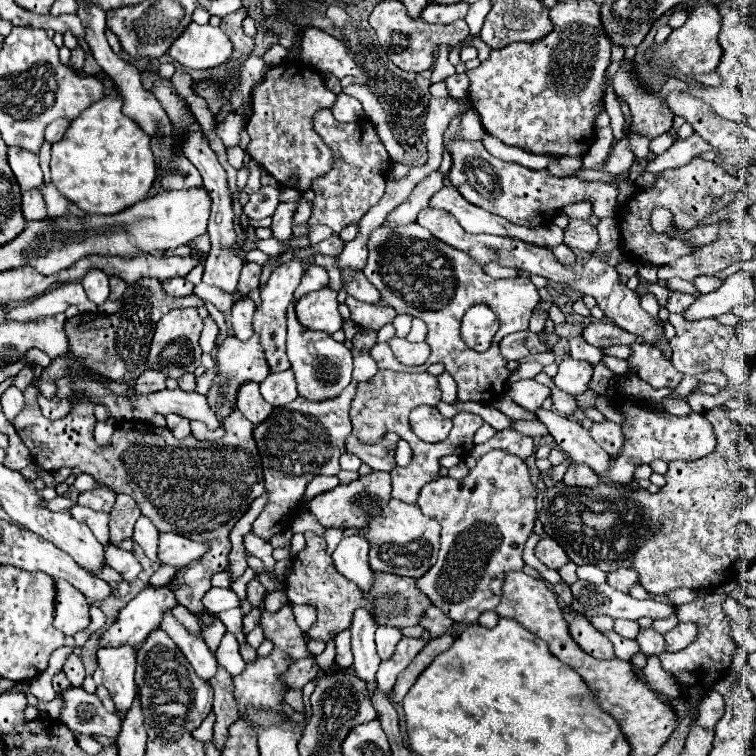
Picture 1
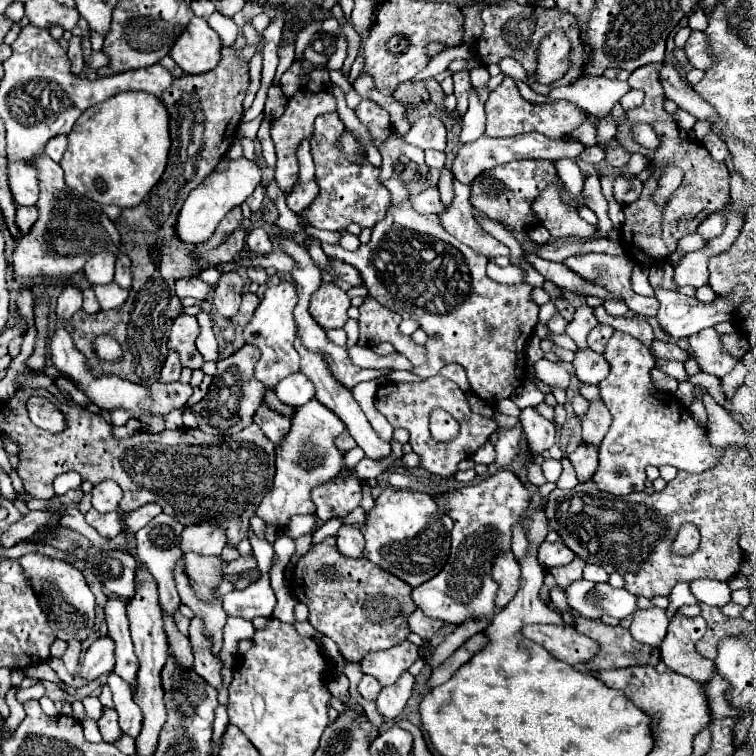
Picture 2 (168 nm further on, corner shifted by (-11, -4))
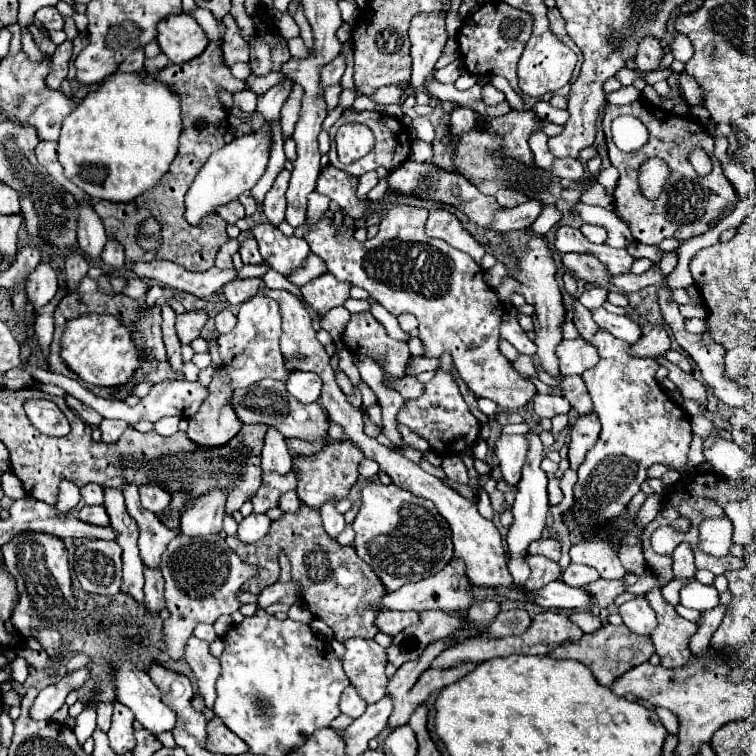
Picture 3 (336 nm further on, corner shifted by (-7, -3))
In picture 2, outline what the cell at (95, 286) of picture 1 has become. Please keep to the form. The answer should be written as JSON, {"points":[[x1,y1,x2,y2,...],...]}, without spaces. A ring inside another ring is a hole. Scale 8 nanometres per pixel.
{"points":[[94,254,84,266,84,278,94,286,110,284,114,280,114,262,112,254]]}

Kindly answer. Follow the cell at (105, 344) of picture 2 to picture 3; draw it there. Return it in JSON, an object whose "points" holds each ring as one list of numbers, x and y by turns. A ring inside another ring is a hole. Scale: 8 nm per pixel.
{"points":[[86,313,66,323,60,339,60,359,72,369,84,383,100,387,120,387,128,383,134,371,140,367,140,351,132,341,130,329,122,325,116,315]]}

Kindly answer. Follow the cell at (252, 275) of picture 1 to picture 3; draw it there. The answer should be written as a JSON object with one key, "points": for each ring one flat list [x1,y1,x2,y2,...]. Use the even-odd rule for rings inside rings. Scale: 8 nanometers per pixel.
{"points":[[254,237,244,239,244,243,242,243,242,247,240,247,240,255,242,255,242,263,244,263,244,265,264,263,264,259,260,257,260,251,258,251,258,245,256,245,256,239,254,239]]}

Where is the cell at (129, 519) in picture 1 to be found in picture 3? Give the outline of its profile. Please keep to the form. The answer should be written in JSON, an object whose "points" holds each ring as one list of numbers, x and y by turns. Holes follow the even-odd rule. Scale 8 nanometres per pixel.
{"points":[[140,485,138,487,138,493,140,493,140,503,144,509,150,509,152,513,158,513,158,509,164,509,170,501,172,501,172,495,168,491,164,491,162,487,158,485]]}

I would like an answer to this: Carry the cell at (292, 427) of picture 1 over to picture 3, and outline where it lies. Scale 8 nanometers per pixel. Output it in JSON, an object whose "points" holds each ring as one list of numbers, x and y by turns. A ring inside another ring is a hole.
{"points":[[292,471,288,475,264,473,262,485,256,491,256,495,252,497,254,513,266,513,270,507,276,507,280,495,286,491,292,491,294,487,296,487,296,475]]}

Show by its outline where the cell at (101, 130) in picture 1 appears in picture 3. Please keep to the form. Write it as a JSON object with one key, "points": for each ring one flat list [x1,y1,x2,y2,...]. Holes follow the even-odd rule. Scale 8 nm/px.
{"points":[[142,71,142,73,114,73,110,75,108,79,104,79,100,85,92,87,84,99,80,101,80,105,62,121,62,129,60,129,60,137,58,137,58,161,62,163,64,167,64,175,74,181,86,195,90,195,92,199,108,199,108,201,132,201,134,197,138,197,140,193,152,189,160,179,162,175,168,171,170,163,174,161,176,153,178,153,178,139,180,139,180,133,182,133,182,115,180,115,180,99,178,99,178,93,172,91,166,83,158,81,158,79,150,79,148,77,148,71]]}

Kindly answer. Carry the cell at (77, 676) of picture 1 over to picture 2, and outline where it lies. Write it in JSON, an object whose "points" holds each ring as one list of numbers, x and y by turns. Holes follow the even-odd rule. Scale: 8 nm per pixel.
{"points":[[76,640,68,642,68,650,66,650,66,654,62,656,62,660,64,660,64,664,66,664,66,670,68,670,72,676,76,676,78,670,80,670,80,642,76,642]]}

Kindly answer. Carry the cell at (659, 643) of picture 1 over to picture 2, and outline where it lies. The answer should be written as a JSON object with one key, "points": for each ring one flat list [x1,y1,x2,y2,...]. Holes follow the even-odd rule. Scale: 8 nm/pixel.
{"points":[[646,608,646,610,636,610,636,618,632,620,630,634,634,640,658,648,666,636,666,628,668,628,668,618,664,610]]}

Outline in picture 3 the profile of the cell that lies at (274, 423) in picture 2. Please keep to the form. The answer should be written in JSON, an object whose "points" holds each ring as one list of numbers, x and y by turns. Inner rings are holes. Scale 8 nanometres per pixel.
{"points":[[270,429,262,451,262,471,274,471,286,475,288,469,292,469,292,457,286,449,284,435,276,433,276,429]]}

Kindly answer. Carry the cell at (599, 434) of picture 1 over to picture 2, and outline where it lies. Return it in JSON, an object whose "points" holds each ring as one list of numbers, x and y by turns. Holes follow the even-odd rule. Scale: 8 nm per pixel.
{"points":[[602,402,590,404,588,414,582,416,582,438,584,438,584,442,600,446,604,436,610,430,610,426,612,426,612,414,608,412,608,408]]}

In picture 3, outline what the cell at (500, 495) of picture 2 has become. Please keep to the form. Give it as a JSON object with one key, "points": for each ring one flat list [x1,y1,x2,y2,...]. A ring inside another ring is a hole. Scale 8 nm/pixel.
{"points":[[452,559,440,573,430,575,422,581,416,583,408,583,404,587,400,587,394,593,386,593,380,599,378,609,396,609,396,611,430,611,430,609,442,609,442,611,464,611,472,599,466,593,466,573,464,573,464,563]]}

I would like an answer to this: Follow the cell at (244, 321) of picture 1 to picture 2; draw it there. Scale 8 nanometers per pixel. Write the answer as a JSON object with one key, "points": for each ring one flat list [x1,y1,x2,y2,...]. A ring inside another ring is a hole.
{"points":[[244,292,244,296,242,296,242,306,240,306,240,314,244,316,244,318,252,318,252,314,254,314,254,310,260,306,260,298,256,296,256,294,252,294,252,292]]}

